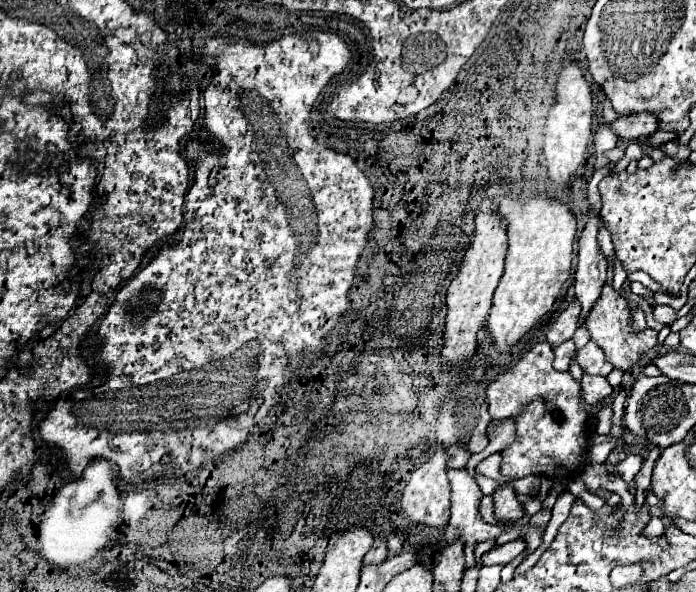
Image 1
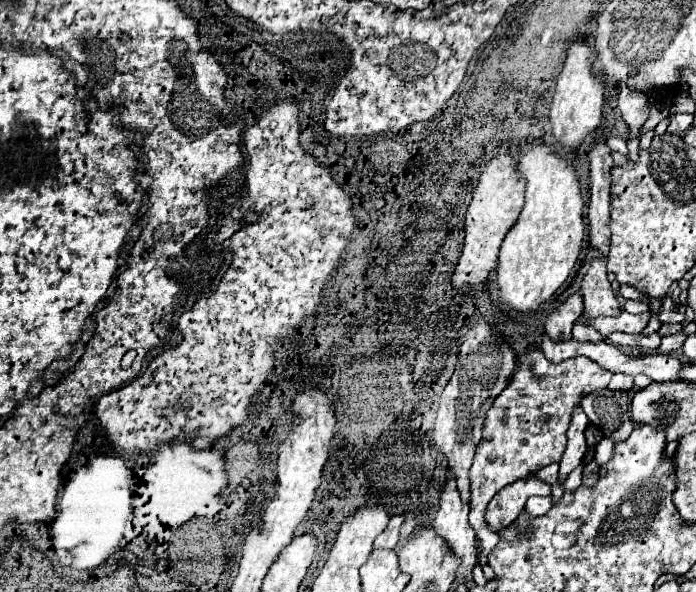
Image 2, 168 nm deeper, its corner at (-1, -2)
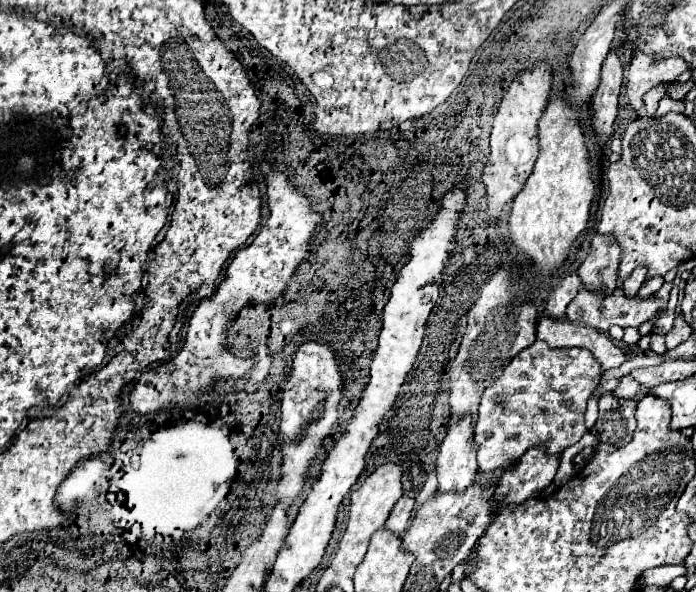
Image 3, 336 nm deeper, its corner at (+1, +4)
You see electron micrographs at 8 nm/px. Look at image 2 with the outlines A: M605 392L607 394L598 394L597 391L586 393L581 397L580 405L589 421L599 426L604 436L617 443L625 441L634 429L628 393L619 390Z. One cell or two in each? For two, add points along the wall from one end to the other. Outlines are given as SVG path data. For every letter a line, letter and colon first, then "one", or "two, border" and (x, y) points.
A: one

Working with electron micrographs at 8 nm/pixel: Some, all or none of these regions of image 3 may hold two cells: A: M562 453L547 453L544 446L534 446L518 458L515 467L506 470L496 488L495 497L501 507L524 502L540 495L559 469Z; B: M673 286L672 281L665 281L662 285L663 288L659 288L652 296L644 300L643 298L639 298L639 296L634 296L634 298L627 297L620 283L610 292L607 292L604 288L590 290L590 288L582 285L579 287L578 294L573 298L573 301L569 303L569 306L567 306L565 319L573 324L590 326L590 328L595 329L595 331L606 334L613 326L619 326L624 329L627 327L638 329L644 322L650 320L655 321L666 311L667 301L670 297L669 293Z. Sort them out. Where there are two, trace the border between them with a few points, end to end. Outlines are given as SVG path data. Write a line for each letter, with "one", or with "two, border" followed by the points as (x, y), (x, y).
A: one
B: one

